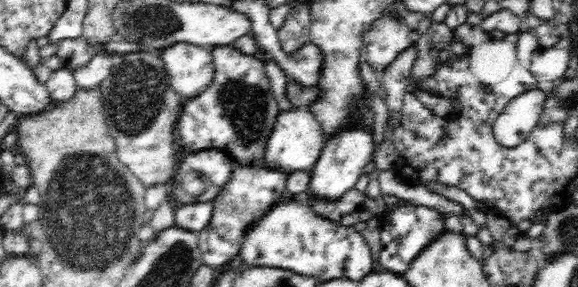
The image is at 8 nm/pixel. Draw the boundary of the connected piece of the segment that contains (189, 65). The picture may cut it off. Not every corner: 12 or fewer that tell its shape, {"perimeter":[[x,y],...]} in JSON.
{"perimeter":[[173,42],[156,52],[185,99],[213,80],[210,48]]}

